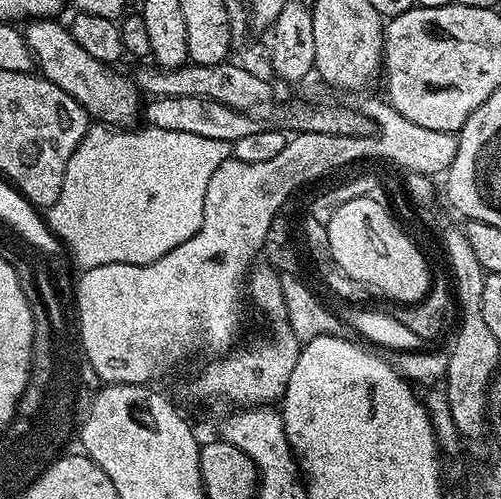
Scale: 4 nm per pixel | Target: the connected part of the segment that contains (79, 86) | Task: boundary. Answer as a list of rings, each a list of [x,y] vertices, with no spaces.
[[[33,19],[22,30],[41,77],[73,96],[87,111],[89,119],[117,128],[135,127],[142,118],[142,93],[139,87],[128,74],[119,74],[109,63],[87,55],[74,40],[71,29],[59,22],[57,19]]]

